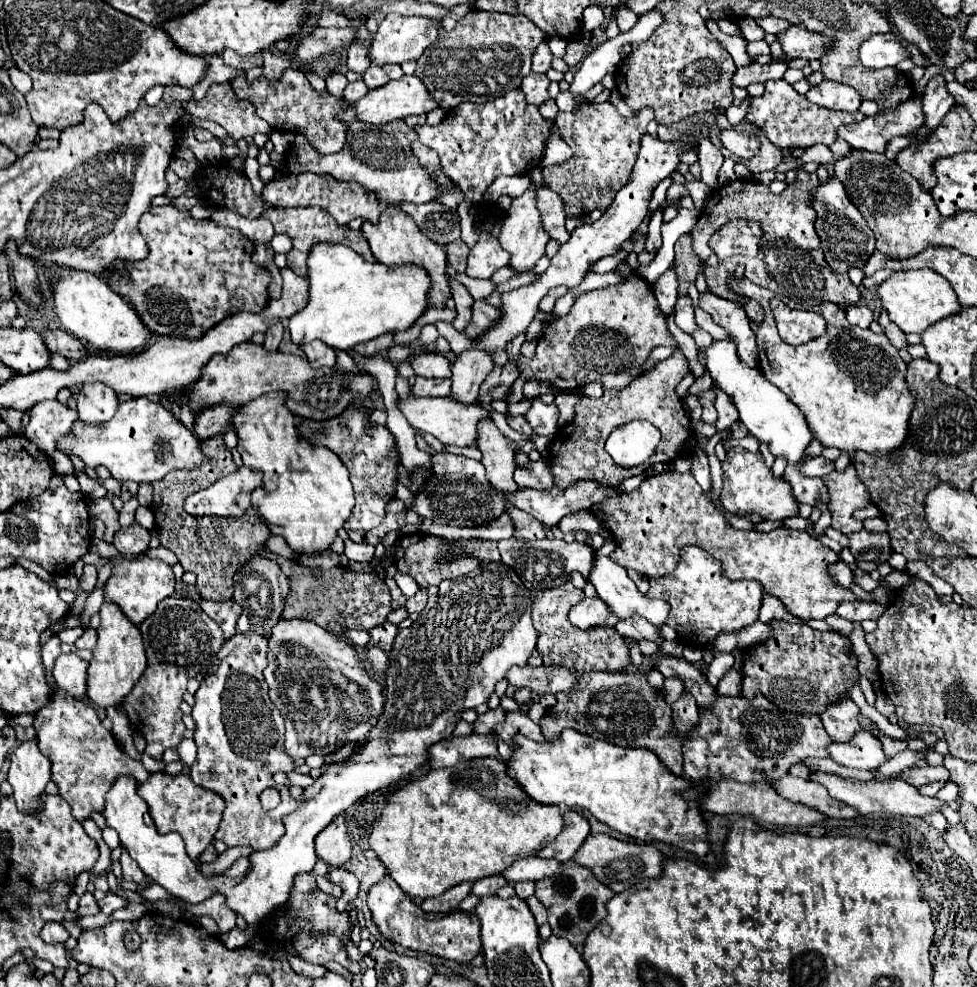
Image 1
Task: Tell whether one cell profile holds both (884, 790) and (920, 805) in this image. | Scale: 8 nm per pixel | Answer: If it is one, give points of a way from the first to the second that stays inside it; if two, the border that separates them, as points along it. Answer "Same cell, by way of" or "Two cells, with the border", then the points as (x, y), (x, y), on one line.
Same cell, by way of (902, 802)

